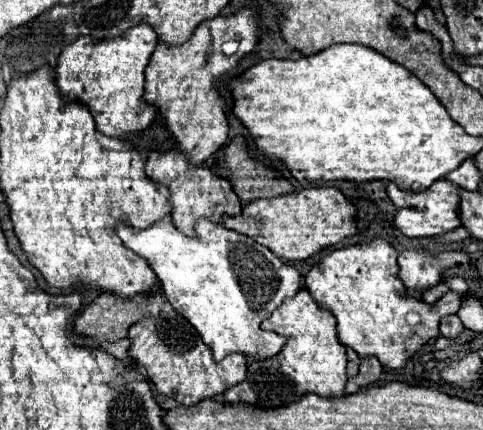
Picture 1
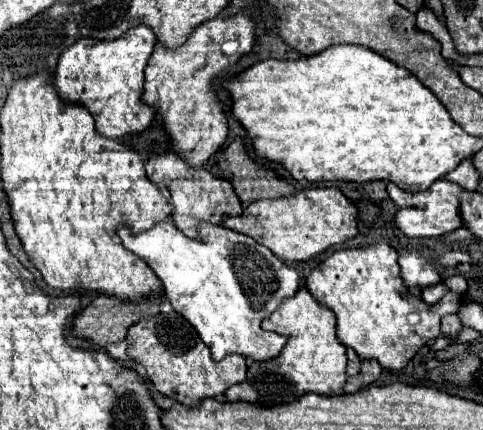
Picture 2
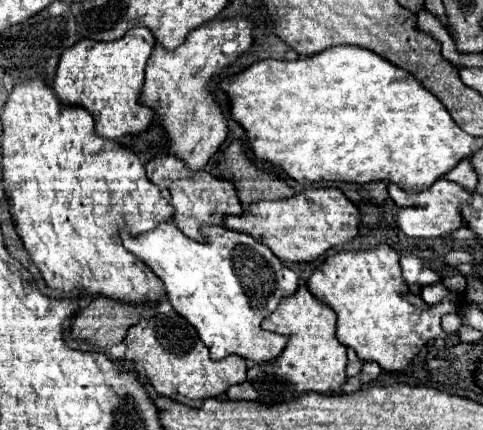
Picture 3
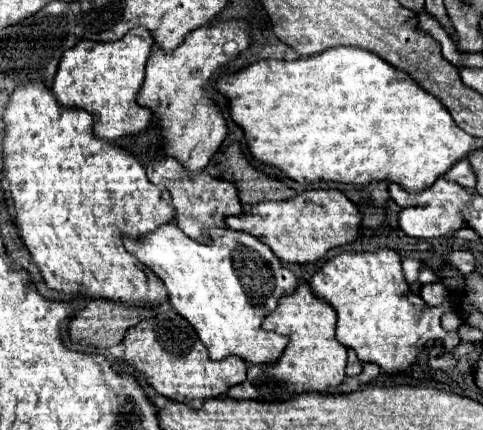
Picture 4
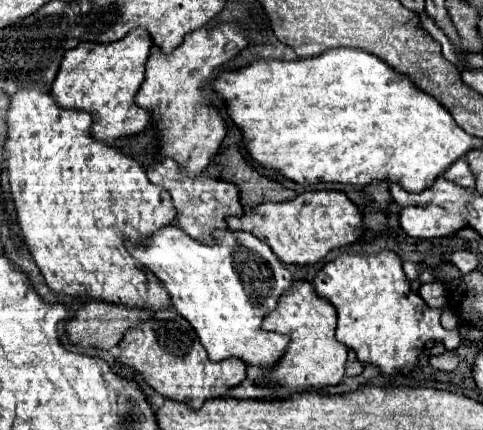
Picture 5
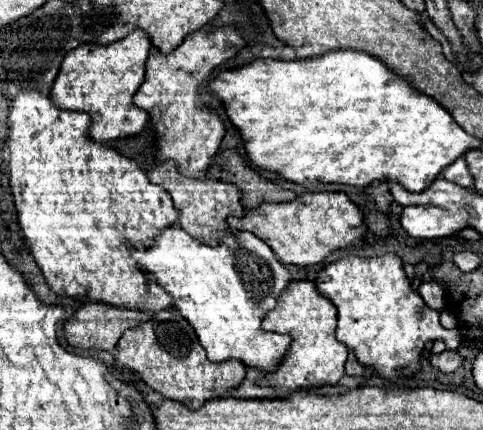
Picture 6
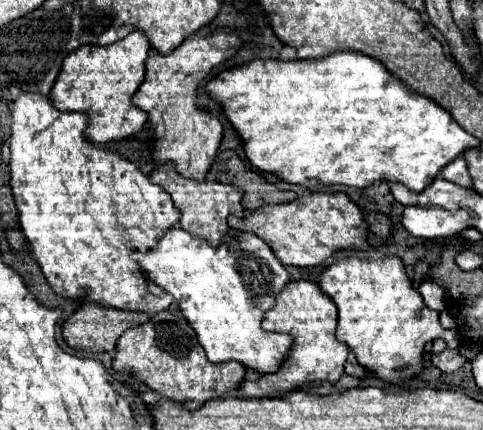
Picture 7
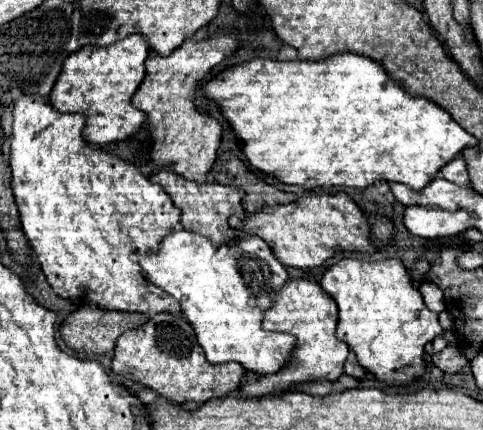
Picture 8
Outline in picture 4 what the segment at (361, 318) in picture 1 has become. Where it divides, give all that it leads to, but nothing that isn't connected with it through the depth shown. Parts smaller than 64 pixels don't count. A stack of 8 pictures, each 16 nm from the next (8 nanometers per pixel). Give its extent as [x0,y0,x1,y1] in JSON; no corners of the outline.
[310,250,458,374]

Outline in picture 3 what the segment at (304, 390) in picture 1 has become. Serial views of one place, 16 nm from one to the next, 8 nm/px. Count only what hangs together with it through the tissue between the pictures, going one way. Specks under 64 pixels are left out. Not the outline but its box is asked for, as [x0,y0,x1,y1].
[226,284,346,402]

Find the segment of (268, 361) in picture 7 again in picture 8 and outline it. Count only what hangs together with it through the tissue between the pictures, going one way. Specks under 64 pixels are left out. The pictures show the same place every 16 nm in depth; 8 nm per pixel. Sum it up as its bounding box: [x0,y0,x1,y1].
[136,230,296,376]

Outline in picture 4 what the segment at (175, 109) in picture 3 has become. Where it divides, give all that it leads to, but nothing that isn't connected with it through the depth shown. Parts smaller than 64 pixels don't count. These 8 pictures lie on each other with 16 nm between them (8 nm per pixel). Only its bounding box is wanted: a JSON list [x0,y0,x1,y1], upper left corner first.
[136,22,250,176]

